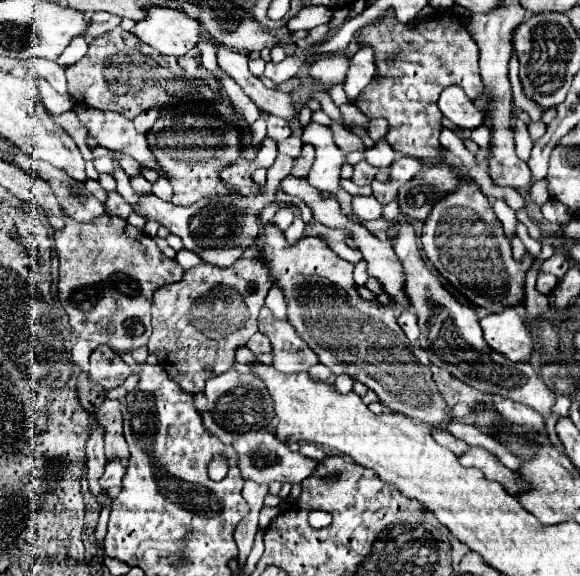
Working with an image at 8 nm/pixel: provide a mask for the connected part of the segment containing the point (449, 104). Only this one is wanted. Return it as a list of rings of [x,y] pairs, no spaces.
[[[456,85],[446,87],[442,91],[438,105],[440,105],[442,115],[448,117],[458,127],[476,129],[484,125],[484,113],[478,111],[478,107],[474,107],[474,103],[466,97],[466,93]]]

